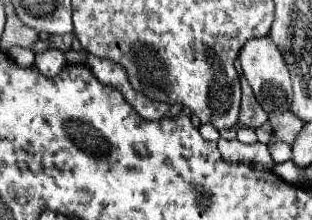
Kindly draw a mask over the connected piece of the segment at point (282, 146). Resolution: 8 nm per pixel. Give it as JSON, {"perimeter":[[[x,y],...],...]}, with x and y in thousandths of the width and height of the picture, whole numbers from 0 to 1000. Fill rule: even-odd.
{"perimeter":[[[891,641],[891,650],[865,677],[865,695],[872,695],[878,741],[904,741],[904,714],[936,714],[929,659],[917,659],[917,650],[904,650],[904,641]]]}

